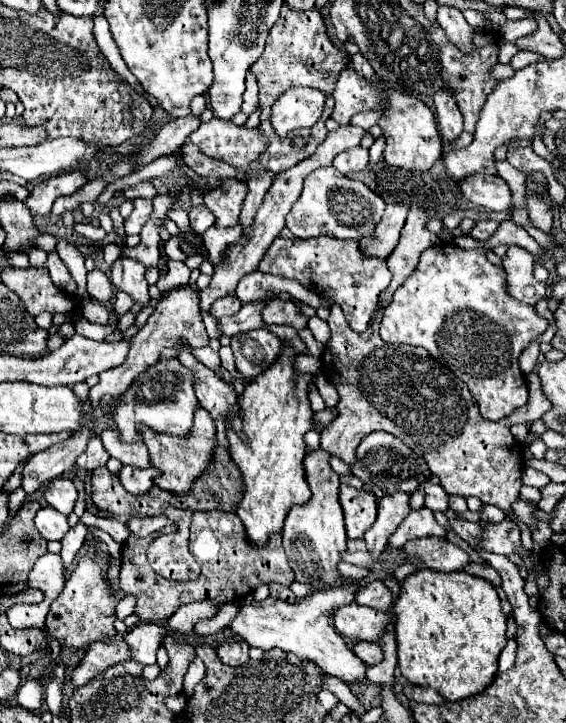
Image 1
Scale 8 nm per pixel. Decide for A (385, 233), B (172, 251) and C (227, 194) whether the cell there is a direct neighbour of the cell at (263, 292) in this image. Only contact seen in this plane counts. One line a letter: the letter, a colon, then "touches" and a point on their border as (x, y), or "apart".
A: apart
B: apart
C: apart

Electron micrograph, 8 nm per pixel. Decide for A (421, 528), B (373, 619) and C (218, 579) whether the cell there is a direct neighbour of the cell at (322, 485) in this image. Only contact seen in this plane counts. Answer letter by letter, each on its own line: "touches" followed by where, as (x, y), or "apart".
A: apart
B: apart
C: touches (287, 557)

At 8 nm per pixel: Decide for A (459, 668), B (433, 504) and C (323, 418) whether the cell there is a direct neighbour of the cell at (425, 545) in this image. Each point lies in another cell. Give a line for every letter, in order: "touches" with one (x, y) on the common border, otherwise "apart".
A: touches (441, 571)
B: apart
C: apart

